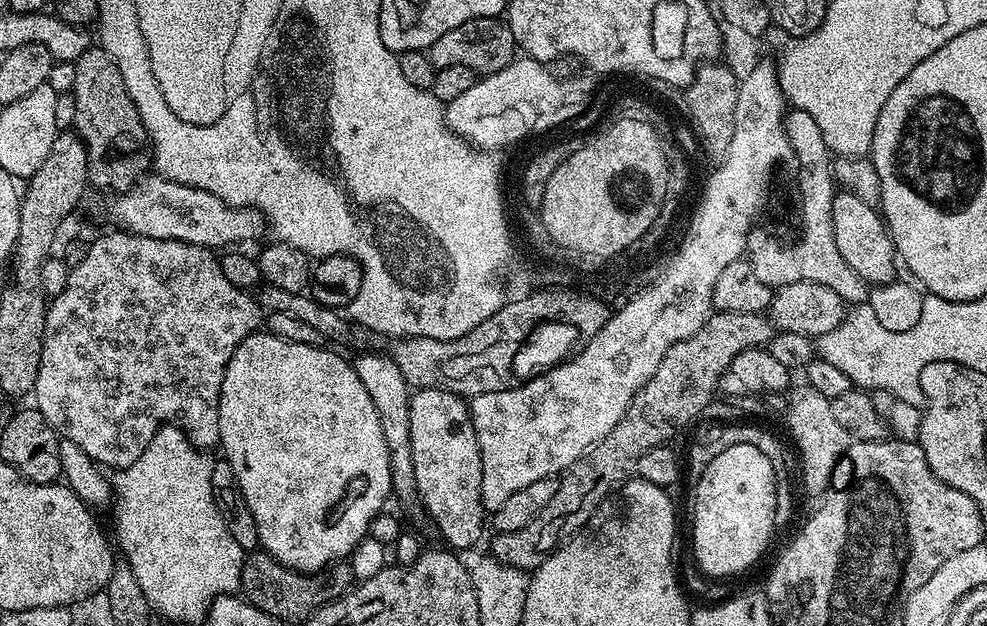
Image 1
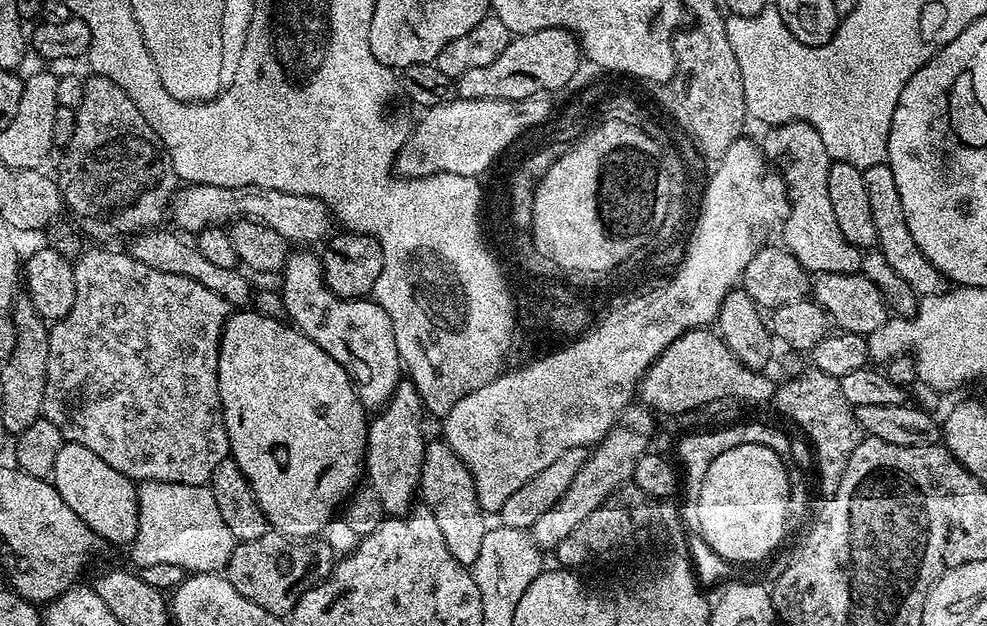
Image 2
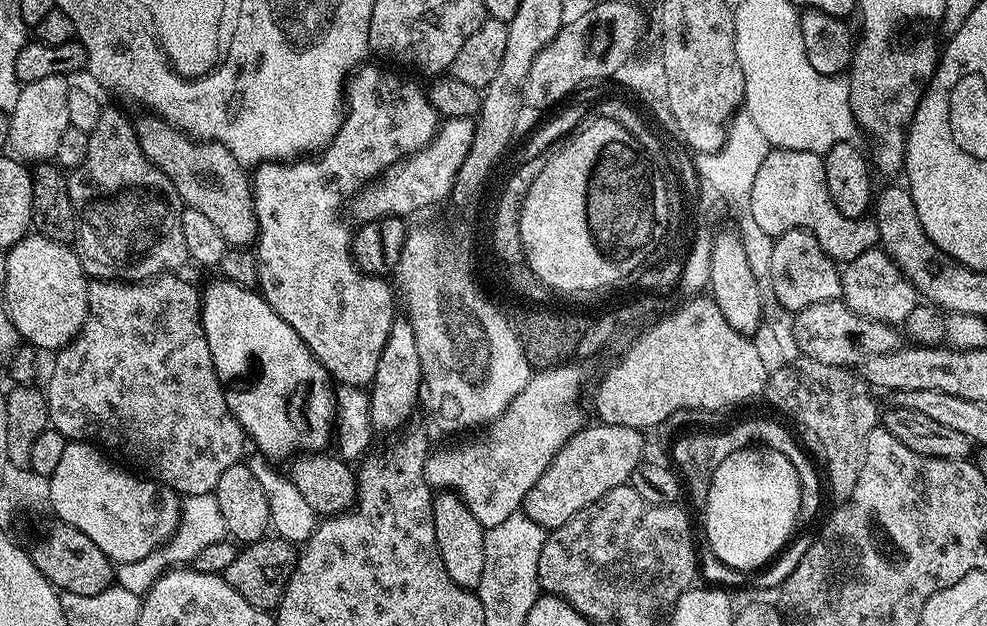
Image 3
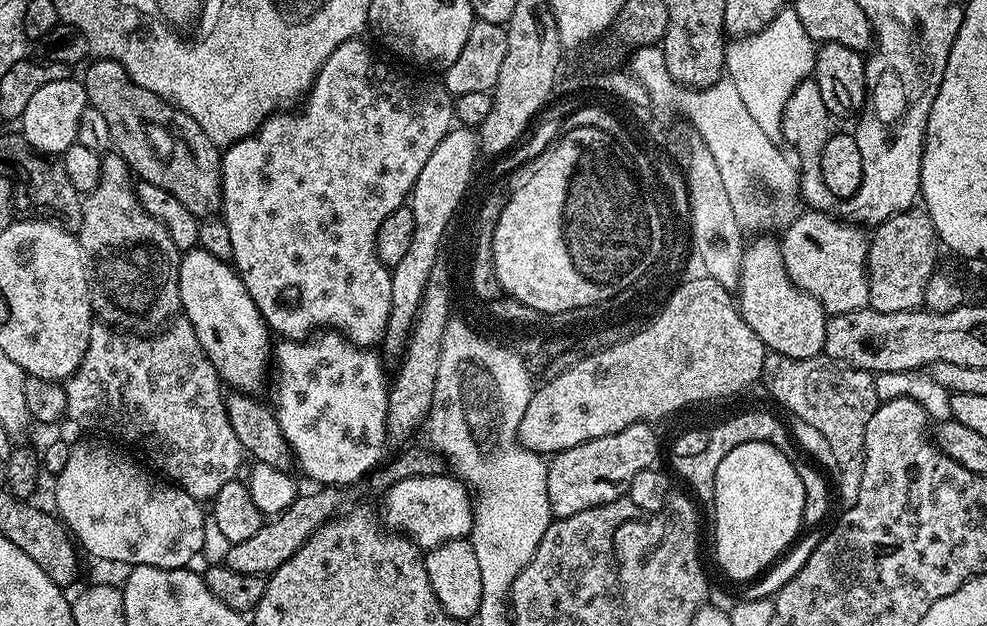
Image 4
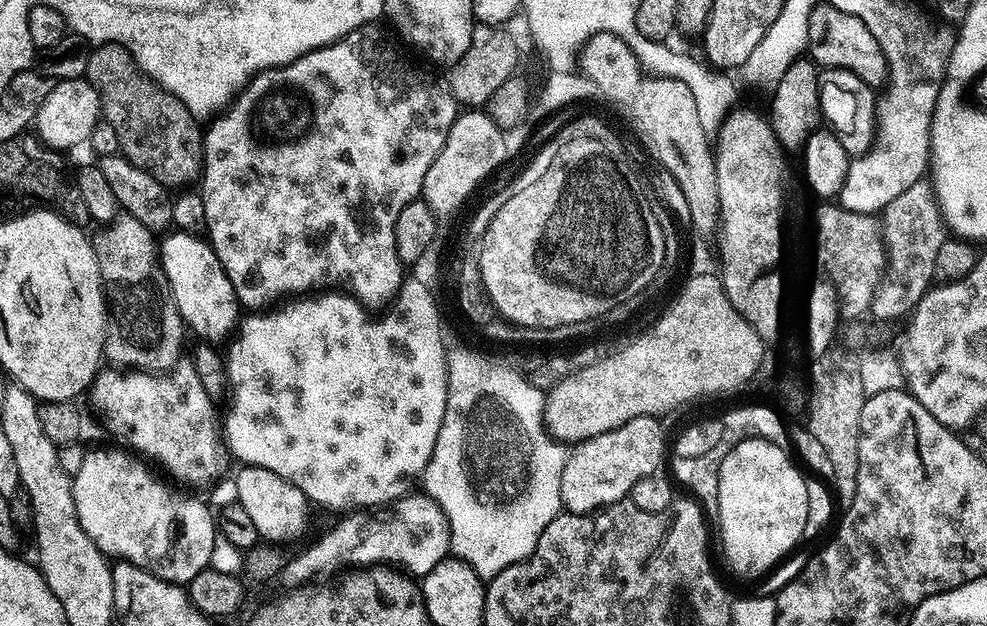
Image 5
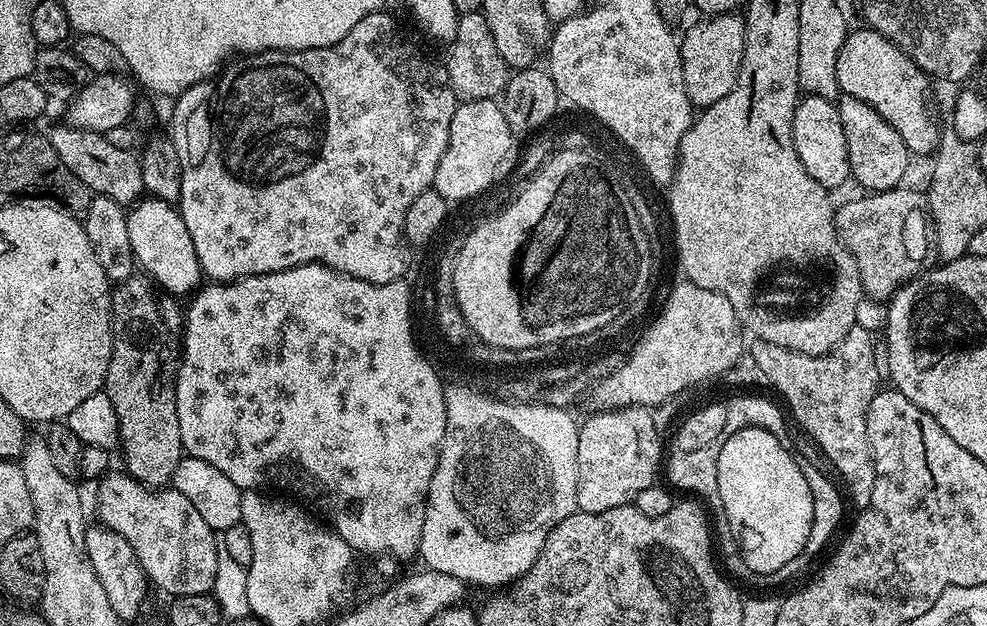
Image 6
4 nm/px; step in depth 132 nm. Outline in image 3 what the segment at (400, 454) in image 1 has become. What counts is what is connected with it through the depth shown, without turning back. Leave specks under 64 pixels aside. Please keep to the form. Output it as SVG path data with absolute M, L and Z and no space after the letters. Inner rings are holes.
M365 63L357 67L346 80L346 111L340 121L340 129L336 131L336 137L327 148L323 149L315 158L293 158L287 162L265 162L255 169L256 177L250 180L252 190L252 207L256 210L256 227L258 239L254 244L254 255L257 264L258 291L264 297L264 301L281 316L298 334L298 338L304 343L305 348L316 357L316 361L328 371L333 381L341 380L348 386L371 385L374 374L378 370L378 358L386 346L389 336L393 335L392 328L392 300L394 304L394 292L384 278L377 278L372 274L365 274L356 267L350 253L350 228L340 221L340 207L349 199L350 194L355 193L365 182L372 182L387 170L389 166L398 163L405 156L411 156L422 148L427 147L438 129L438 115L431 103L425 89L419 88L412 80L403 80L384 68L375 68L374 65Z

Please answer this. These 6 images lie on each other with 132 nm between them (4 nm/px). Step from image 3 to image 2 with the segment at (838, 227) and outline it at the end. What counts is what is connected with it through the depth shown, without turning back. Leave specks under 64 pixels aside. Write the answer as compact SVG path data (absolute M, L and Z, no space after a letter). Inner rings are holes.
M801 120L777 124L765 132L768 132L762 139L765 157L784 156L782 175L784 185L788 188L788 217L782 225L783 247L809 274L860 272L865 253L846 242L846 238L842 238L842 230L838 230L834 206L830 202L830 190L826 186L830 161L820 135L813 130L812 125L803 124Z

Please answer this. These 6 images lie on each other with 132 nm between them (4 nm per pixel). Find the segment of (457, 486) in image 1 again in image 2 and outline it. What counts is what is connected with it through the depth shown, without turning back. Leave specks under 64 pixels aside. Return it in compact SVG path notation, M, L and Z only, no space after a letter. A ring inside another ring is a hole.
M443 439L427 441L420 475L419 495L422 497L423 507L434 514L434 519L438 522L438 530L442 530L442 538L446 538L446 550L450 550L450 554L454 554L454 558L460 564L465 566L473 564L478 558L478 553L482 551L486 514L480 508L470 470Z

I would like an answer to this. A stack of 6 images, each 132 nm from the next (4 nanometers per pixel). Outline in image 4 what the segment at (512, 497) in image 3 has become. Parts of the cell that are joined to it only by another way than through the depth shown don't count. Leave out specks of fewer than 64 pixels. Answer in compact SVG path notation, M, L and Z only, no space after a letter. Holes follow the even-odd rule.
M452 474L404 478L385 493L382 505L383 523L393 533L403 534L413 540L421 550L437 548L447 540L465 539L472 531L473 497L465 484Z

